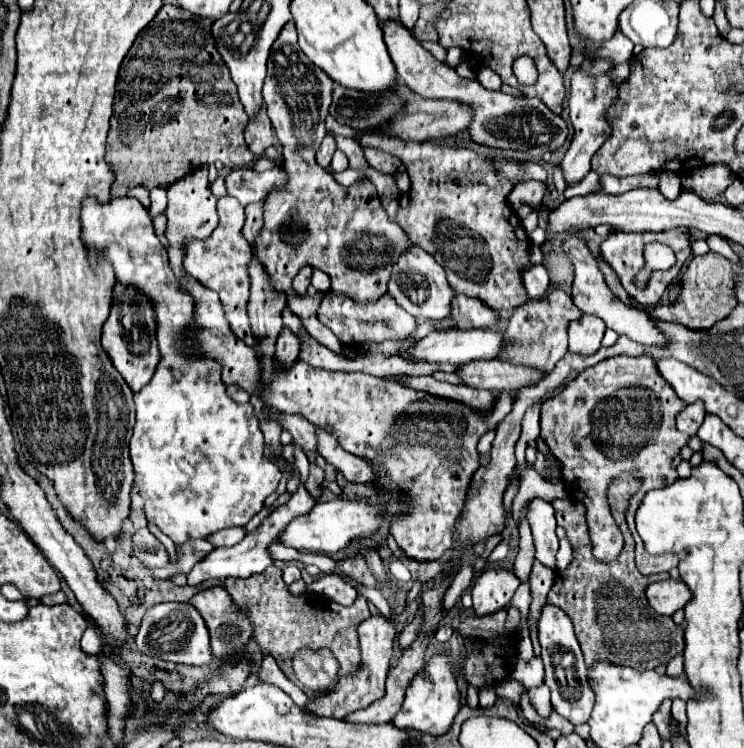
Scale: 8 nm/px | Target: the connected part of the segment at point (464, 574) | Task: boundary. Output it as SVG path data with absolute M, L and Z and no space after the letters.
M469 558L469 564L463 566L463 568L459 570L459 574L453 578L453 582L451 582L451 586L449 586L449 590L447 590L445 598L443 598L445 610L451 610L451 608L455 606L457 598L469 588L471 578L473 578L473 558Z

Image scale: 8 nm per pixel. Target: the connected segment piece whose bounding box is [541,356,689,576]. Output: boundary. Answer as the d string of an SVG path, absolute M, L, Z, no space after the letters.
M617 356L607 358L593 368L583 370L557 398L547 400L541 406L541 438L547 442L551 454L561 464L563 472L563 484L571 498L581 500L581 492L607 492L613 478L621 476L623 472L633 472L637 478L641 478L639 492L631 498L629 510L627 510L627 526L635 538L635 554L637 554L637 570L645 576L657 574L657 572L669 572L671 568L677 568L679 558L675 554L661 554L651 556L635 530L635 512L641 504L641 498L653 490L653 488L665 488L677 480L677 472L673 468L673 458L679 454L683 446L687 446L689 436L683 432L677 432L675 428L675 416L685 408L685 402L675 394L675 390L661 378L657 364L649 356Z

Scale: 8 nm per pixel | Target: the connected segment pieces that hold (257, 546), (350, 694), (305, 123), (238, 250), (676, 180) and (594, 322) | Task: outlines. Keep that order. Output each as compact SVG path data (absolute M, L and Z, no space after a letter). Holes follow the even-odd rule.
M291 442L293 444L293 458L295 458L295 466L303 466L303 474L301 474L301 488L291 496L291 500L283 506L279 506L277 510L273 510L261 524L257 530L253 530L251 534L247 534L239 544L231 546L231 548L213 548L213 552L209 556L205 556L205 560L201 560L199 564L195 564L195 568L191 570L191 574L187 574L187 582L189 586L197 586L205 580L211 580L211 578L249 578L253 574L261 574L269 564L271 564L271 554L269 554L269 546L271 544L277 544L279 542L279 536L281 532L287 528L287 524L297 518L297 516L303 516L303 514L309 514L315 506L315 500L305 492L305 476L309 472L309 460L303 452L303 448L297 444L297 442Z
M377 614L377 616L369 616L367 620L363 620L357 626L357 636L359 636L359 648L361 648L361 668L357 668L357 672L353 676L339 678L337 686L331 692L327 692L325 696L321 696L317 700L311 700L305 706L305 710L309 714L345 718L347 714L351 714L355 710L369 708L373 702L377 702L385 696L385 678L387 678L389 662L391 662L391 656L393 656L397 630L395 630L391 620Z
M289 22L271 48L263 84L267 114L283 146L283 166L289 172L289 188L267 196L261 236L255 238L255 256L269 274L273 290L285 296L295 294L291 286L295 274L303 266L311 266L331 278L333 292L345 292L357 302L373 300L387 292L393 264L413 242L405 230L391 224L369 180L343 188L315 162L315 150L327 134L325 118L329 114L331 94L333 80L301 52L295 24ZM359 238L369 238L369 254L351 252L351 244Z
M223 196L217 200L217 214L219 214L219 226L213 230L213 234L205 240L191 240L185 248L185 262L183 268L187 274L191 274L195 280L199 280L203 286L215 290L219 294L219 300L225 310L225 318L229 322L231 332L241 338L245 344L253 346L253 334L249 328L249 316L247 316L247 300L249 300L249 288L251 278L247 272L249 266L249 242L243 236L241 228L245 222L245 208L233 198Z
M662 172L660 177L659 192L669 200L677 198L681 194L681 175L674 172Z
M583 314L579 320L569 324L569 352L575 354L595 354L601 346L605 334L605 322L599 316Z

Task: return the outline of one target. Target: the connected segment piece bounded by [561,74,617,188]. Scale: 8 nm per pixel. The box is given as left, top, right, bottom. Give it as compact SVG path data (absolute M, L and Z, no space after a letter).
M573 74L571 78L571 92L569 92L569 110L571 110L571 124L575 128L573 140L569 150L563 156L561 162L561 170L563 170L563 178L567 188L581 182L587 176L587 166L591 162L591 156L599 150L599 146L605 140L605 122L601 120L601 116L605 114L605 108L609 108L609 104L613 104L613 100L617 98L617 88L613 86L609 74L601 74L601 76L591 76L591 74Z

